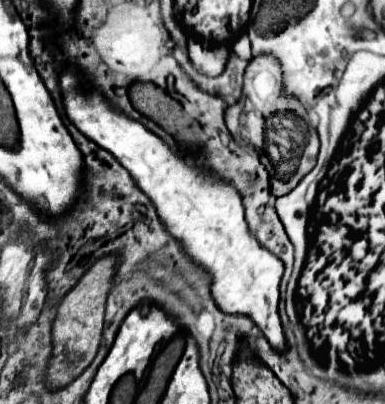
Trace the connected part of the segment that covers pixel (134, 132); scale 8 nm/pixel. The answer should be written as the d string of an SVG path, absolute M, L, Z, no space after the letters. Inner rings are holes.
M70 68L60 74L68 118L84 136L114 154L130 172L140 190L156 206L164 228L182 244L186 256L210 274L210 292L216 306L226 314L248 316L264 332L272 348L278 352L286 350L278 316L278 286L284 264L250 234L238 190L208 170L192 168L184 154L172 150L140 122L126 118L102 94L84 96L76 82L78 76Z

